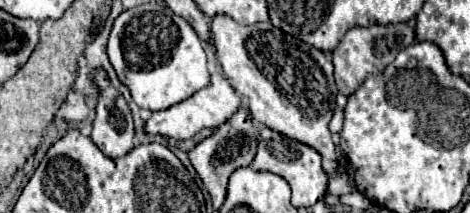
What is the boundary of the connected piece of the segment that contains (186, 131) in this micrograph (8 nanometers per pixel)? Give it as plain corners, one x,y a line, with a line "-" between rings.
209,48
205,49
208,54
208,69
211,75
210,85
208,85
206,89
194,93
194,97
190,97
190,99
186,99
186,101
182,101
182,103
178,103
178,105
172,105
170,109
152,113
152,117
146,121
146,133
152,133
152,135
160,133
160,135
164,135
164,137
174,137
174,139
190,139
192,135
196,135
198,131
202,131
202,129
206,129
206,127
212,127
212,129
220,127
220,125
226,123
240,107
246,105
244,97
242,97
238,91
234,91
234,87
230,85
230,81
222,75
223,71

